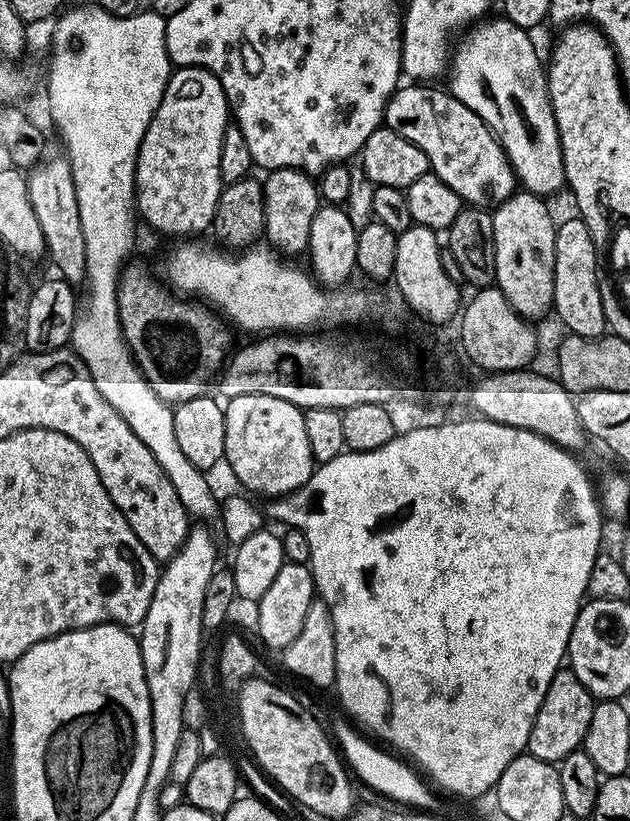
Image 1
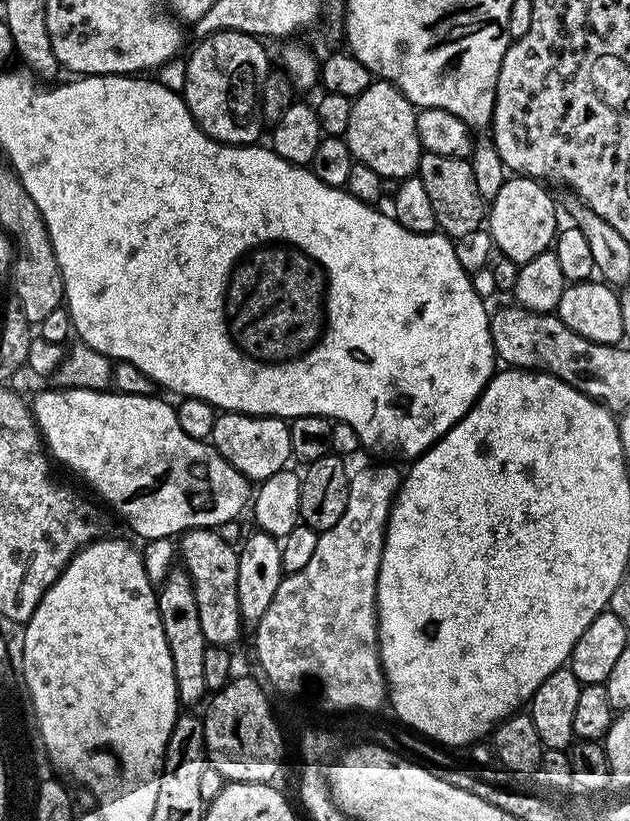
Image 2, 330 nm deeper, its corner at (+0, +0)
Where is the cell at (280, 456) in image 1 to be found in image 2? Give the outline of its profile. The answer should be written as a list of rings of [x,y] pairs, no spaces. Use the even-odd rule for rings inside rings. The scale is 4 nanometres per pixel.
[[[221,411],[214,422],[210,443],[249,482],[259,482],[289,467],[292,451],[288,425],[289,421],[279,416],[249,416],[246,412]]]

